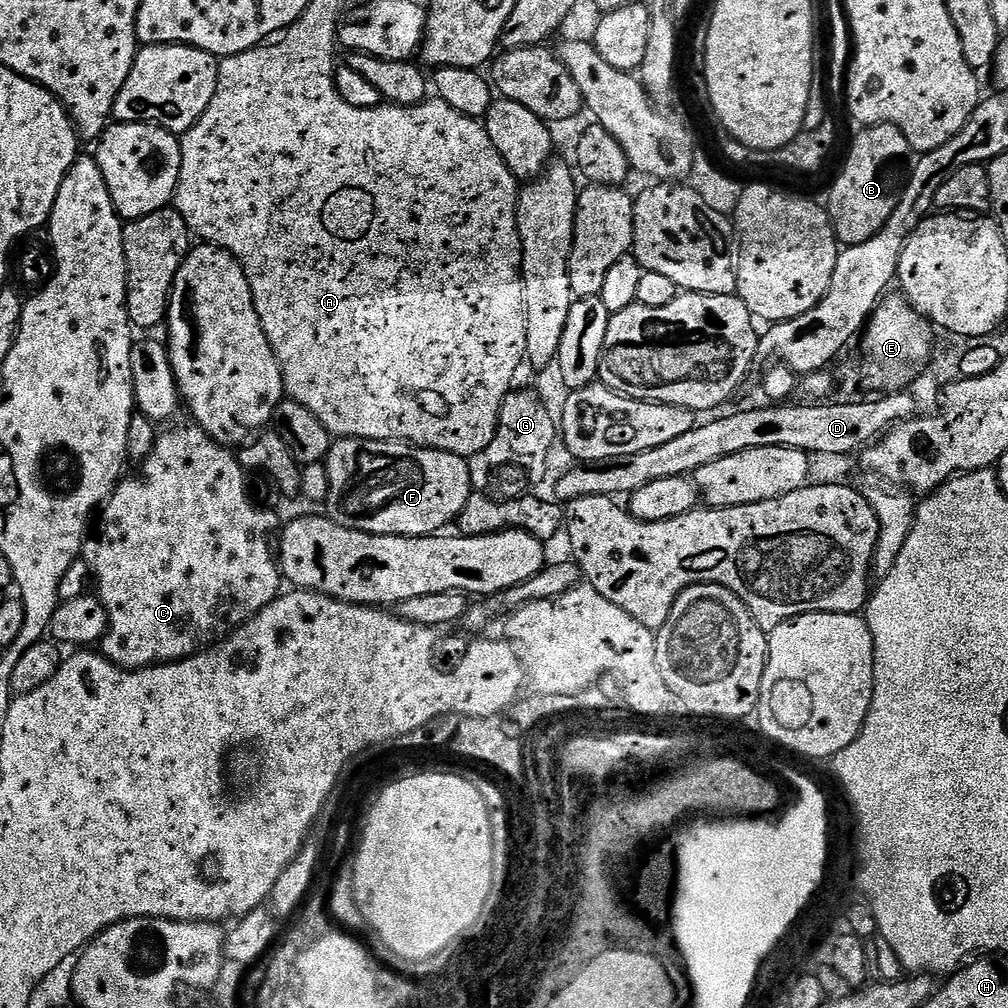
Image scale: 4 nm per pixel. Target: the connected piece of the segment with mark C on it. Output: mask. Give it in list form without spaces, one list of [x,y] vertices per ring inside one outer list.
[[[194,422],[180,424],[169,432],[161,431],[156,438],[154,450],[139,465],[140,473],[121,479],[117,483],[113,493],[108,497],[91,529],[90,535],[85,539],[82,549],[82,558],[92,568],[94,588],[100,601],[108,611],[108,632],[102,641],[102,654],[112,664],[125,670],[137,668],[151,668],[153,664],[170,664],[173,660],[185,660],[188,656],[195,656],[203,652],[205,648],[221,641],[225,636],[242,627],[248,620],[252,620],[262,609],[281,595],[282,573],[278,563],[274,544],[268,541],[268,535],[275,533],[276,520],[268,512],[252,505],[248,497],[248,488],[244,485],[245,469],[241,468],[240,461],[235,455],[232,456],[225,445],[211,440]]]

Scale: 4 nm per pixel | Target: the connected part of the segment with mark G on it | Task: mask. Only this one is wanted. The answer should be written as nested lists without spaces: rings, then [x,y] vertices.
[[[533,391],[509,392],[503,400],[499,412],[499,425],[495,436],[486,449],[467,459],[470,470],[470,480],[475,491],[485,491],[491,487],[494,475],[505,466],[516,466],[518,462],[526,461],[530,456],[536,458],[530,464],[530,472],[526,474],[527,481],[532,485],[542,483],[548,474],[548,454],[557,439],[558,426],[556,421],[541,404]]]

